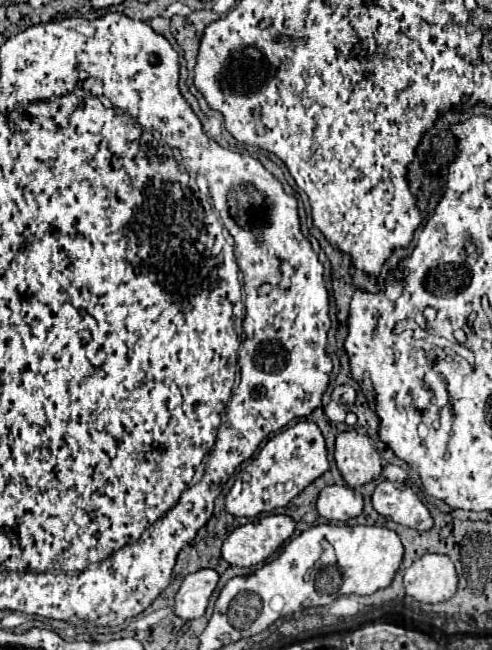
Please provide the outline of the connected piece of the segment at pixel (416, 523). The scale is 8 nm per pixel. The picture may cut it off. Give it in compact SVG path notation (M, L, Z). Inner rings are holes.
M381 481L373 493L373 509L379 515L417 531L429 531L433 527L429 509L405 483Z

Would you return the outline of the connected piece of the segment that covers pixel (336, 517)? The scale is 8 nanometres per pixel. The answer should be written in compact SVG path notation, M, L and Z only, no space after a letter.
M329 485L319 495L317 511L331 521L349 521L363 513L363 497L357 489L347 485Z

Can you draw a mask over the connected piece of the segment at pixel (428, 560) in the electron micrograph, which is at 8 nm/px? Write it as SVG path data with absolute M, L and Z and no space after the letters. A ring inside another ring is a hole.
M423 555L405 571L405 593L421 603L441 603L455 595L457 573L447 555Z

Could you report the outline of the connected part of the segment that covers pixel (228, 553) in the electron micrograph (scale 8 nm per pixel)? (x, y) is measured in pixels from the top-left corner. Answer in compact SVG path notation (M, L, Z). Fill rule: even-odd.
M265 515L261 521L253 521L247 525L237 527L223 543L223 559L237 567L251 567L259 565L269 559L295 531L295 521L289 515Z

